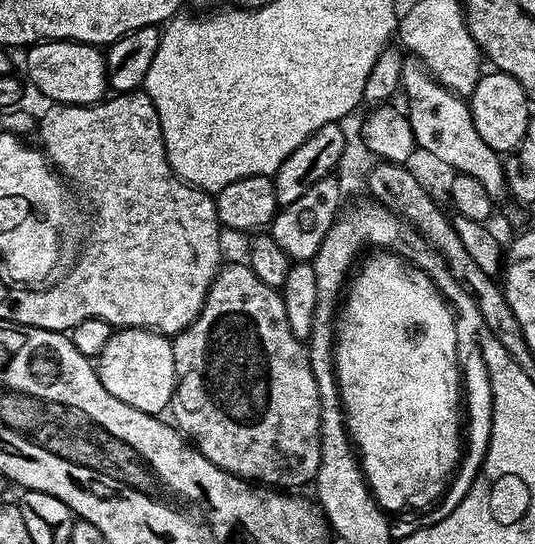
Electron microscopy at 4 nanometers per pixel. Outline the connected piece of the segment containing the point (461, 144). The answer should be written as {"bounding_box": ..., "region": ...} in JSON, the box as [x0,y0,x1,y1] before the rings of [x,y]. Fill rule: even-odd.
{"bounding_box":[402,56,507,200],"region":[[[407,56],[403,59],[402,97],[407,97],[405,113],[411,121],[416,147],[432,154],[439,162],[452,166],[455,174],[473,176],[485,187],[485,192],[496,200],[507,194],[507,181],[503,171],[504,159],[477,132],[473,124],[471,107],[460,95],[447,90],[425,68],[420,58]]]}

